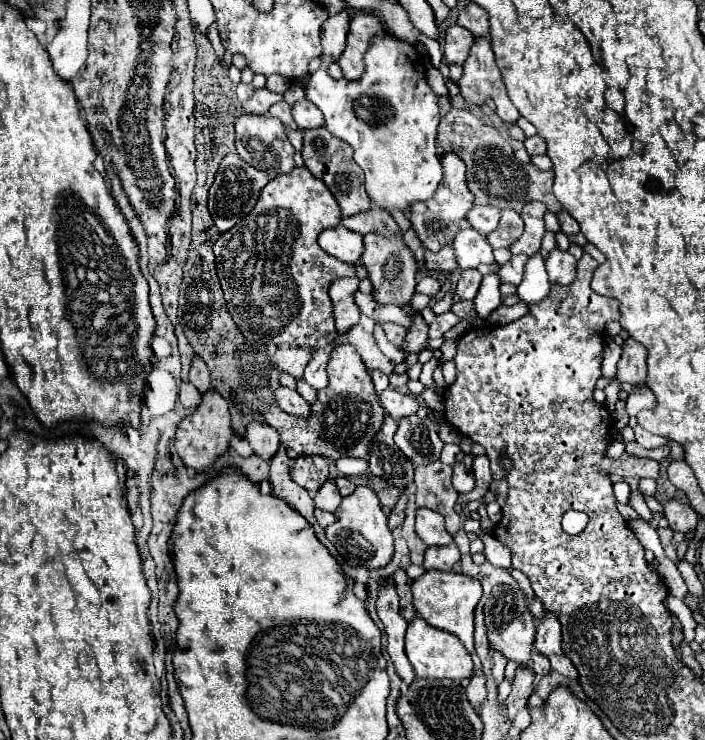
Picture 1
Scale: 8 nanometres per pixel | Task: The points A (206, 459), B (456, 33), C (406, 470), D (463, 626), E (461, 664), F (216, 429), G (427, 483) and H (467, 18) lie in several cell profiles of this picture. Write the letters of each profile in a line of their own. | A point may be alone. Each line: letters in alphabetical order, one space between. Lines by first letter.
A F
B
C
D
E
G
H

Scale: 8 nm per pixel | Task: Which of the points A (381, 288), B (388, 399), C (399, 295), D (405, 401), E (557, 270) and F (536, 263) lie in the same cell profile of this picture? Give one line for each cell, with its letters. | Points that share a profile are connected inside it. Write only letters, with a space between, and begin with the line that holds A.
A C
B D
E
F

